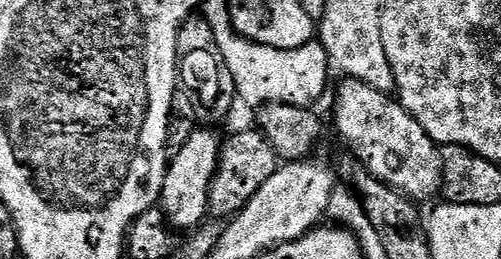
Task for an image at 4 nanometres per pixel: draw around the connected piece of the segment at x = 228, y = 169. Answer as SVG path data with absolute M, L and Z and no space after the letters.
M240 132L223 141L220 149L220 167L216 169L208 188L208 211L216 218L231 218L258 194L258 190L276 173L278 157L267 138L259 132Z

